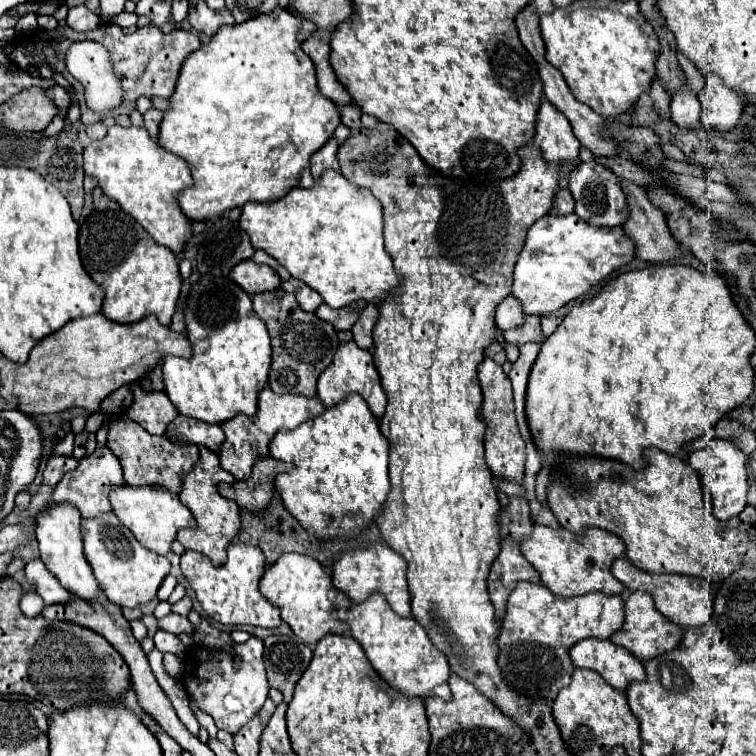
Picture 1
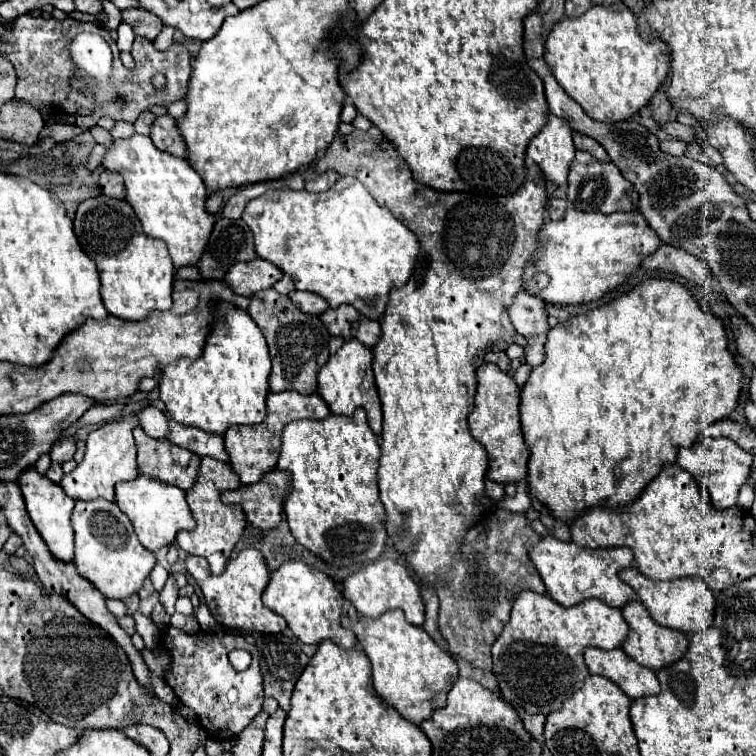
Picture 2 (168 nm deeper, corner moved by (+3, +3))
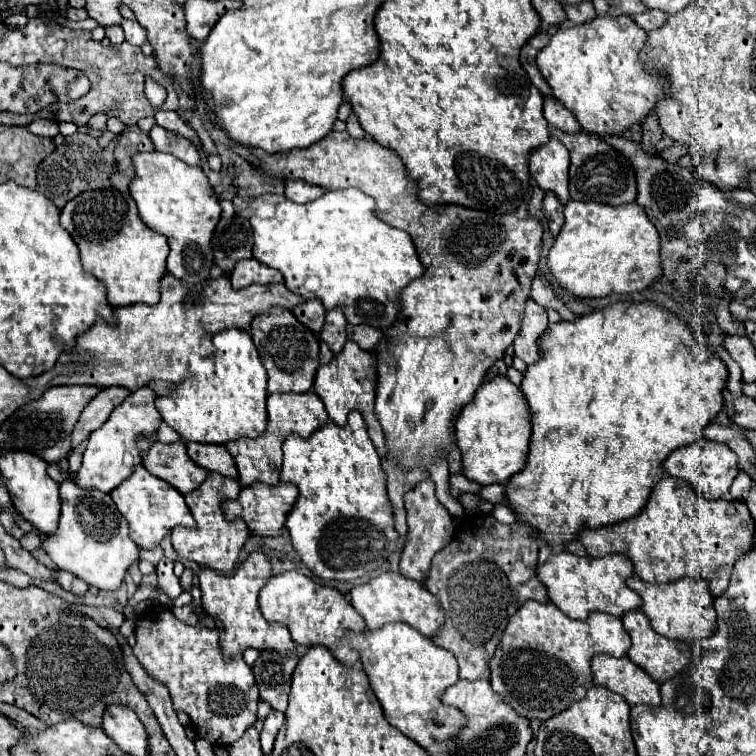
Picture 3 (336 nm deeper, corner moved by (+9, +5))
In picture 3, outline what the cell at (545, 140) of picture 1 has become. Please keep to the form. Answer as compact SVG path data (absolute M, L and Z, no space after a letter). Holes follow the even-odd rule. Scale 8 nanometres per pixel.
M552 135L548 143L530 153L530 177L544 191L554 191L562 203L568 201L568 149Z

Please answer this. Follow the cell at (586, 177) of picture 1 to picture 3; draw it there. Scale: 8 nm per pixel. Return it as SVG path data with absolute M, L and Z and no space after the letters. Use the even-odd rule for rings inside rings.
M560 129L552 131L570 151L570 199L576 201L596 201L604 205L624 205L636 201L636 179L630 163L610 145L606 145L602 139L586 133L568 135Z

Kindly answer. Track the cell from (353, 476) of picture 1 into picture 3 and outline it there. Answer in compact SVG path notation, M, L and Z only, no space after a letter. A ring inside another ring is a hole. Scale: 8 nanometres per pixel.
M352 411L344 427L336 425L334 421L328 421L308 439L290 435L284 441L282 451L284 461L280 469L280 479L294 483L300 491L296 503L292 505L294 509L288 513L286 527L290 531L292 545L304 565L314 575L334 581L352 581L382 567L390 553L396 549L398 533L394 529L392 505L386 493L386 475L380 465L380 457L366 433L366 423L362 415L358 411Z

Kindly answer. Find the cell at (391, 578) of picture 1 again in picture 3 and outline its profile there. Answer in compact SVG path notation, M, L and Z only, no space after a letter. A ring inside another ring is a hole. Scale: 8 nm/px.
M384 571L378 577L370 579L368 583L354 585L350 591L350 603L364 617L368 629L380 629L386 623L404 621L410 627L414 627L416 631L420 631L422 635L432 637L438 633L438 629L444 621L444 613L442 613L436 597L432 597L422 583L416 583L394 571Z

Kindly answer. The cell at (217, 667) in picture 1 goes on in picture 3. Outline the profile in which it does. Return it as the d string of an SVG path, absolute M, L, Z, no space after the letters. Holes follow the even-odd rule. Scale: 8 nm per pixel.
M150 607L136 623L134 657L146 673L168 687L176 711L190 715L198 737L212 745L230 745L256 721L256 705L260 701L252 669L242 657L226 659L220 649L218 629L180 623L170 609Z

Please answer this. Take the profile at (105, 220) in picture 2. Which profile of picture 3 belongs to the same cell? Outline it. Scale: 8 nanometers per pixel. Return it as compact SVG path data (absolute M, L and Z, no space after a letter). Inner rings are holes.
M116 189L84 191L76 199L68 201L68 205L62 209L60 223L76 241L84 269L104 283L106 297L112 307L130 307L136 303L146 303L152 307L160 301L160 281L166 273L166 257L170 251L168 241L164 235L154 233L140 221L136 203L128 193L120 193Z

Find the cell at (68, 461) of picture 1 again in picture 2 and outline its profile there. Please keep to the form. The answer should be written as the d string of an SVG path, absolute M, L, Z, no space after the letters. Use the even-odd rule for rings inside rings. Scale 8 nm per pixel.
M62 437L54 445L50 457L52 457L52 461L64 463L64 461L70 461L74 457L74 453L76 453L76 437Z

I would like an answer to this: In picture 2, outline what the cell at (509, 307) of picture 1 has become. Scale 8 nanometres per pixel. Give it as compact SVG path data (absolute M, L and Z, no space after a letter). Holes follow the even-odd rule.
M520 291L510 305L510 321L514 329L526 337L526 347L524 347L524 357L526 363L536 367L544 363L544 343L546 343L546 333L548 333L548 313L546 313L546 303L528 291Z

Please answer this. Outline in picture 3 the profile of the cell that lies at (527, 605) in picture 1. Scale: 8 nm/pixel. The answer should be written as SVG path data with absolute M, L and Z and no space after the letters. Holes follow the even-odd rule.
M526 601L510 617L502 641L496 647L490 661L490 683L518 715L546 721L568 709L568 705L584 697L588 687L592 687L590 659L596 653L624 657L628 647L630 635L616 615L592 611L588 619L578 621L566 617L554 603Z

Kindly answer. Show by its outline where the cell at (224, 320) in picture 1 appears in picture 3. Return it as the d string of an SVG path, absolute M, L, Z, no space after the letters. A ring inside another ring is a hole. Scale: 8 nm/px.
M224 329L214 335L216 351L210 357L192 357L188 377L172 385L172 391L164 397L156 397L156 409L162 419L182 435L184 441L198 443L218 443L224 445L230 439L238 437L256 437L266 429L266 369L258 357L254 341L244 329Z

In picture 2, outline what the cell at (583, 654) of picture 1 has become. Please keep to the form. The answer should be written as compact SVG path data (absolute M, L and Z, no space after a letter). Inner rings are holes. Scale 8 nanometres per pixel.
M586 649L586 665L592 675L602 675L614 681L630 699L638 699L644 695L660 693L660 683L656 673L648 667L638 665L630 659L622 649Z

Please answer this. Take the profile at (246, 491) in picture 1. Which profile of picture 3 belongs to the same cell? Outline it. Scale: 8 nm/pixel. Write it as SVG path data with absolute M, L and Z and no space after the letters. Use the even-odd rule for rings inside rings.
M254 483L242 487L236 501L222 501L222 509L228 519L236 519L236 517L244 519L248 529L256 535L278 535L286 523L286 515L292 509L296 497L298 497L298 489L292 483L278 483L278 485Z

